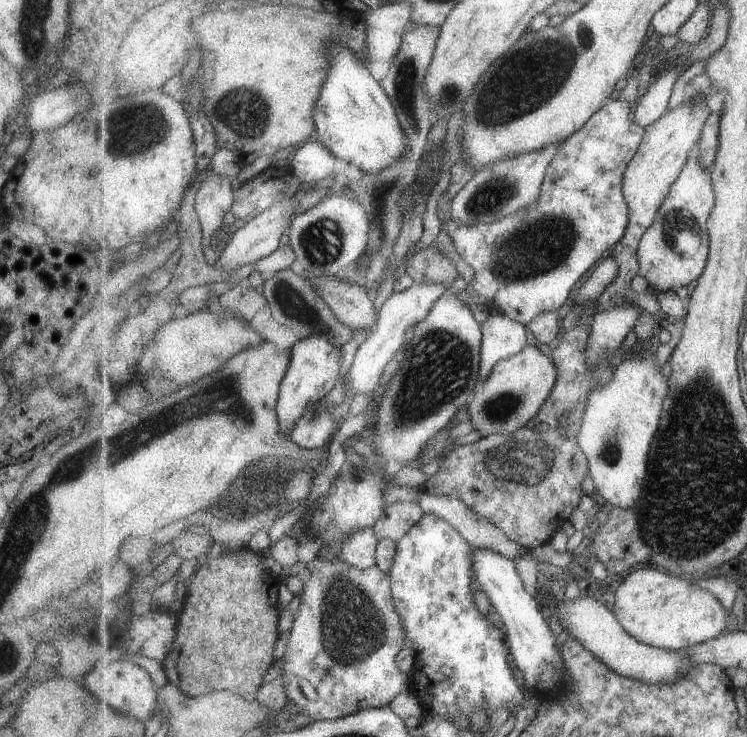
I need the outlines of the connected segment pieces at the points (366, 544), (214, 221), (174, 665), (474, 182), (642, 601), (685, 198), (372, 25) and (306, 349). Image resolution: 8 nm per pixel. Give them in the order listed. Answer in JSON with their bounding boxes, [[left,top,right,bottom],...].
[[341,527,379,570],[196,175,234,247],[162,550,283,701],[447,143,563,230],[614,566,731,649],[638,153,716,294],[365,1,412,62],[277,335,343,436]]

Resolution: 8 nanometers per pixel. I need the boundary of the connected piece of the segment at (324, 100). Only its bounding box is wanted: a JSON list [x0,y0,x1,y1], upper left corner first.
[314,45,410,173]

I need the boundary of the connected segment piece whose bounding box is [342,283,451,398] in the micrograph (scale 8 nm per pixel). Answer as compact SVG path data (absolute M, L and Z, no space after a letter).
M414 283L408 289L400 293L392 293L380 308L380 319L376 329L362 342L355 353L355 361L349 369L348 386L343 386L346 396L357 396L357 394L365 392L373 392L375 386L379 384L385 366L389 366L389 362L394 362L394 356L397 350L405 346L411 330L417 326L431 310L431 307L443 295L451 291L449 285L428 285Z

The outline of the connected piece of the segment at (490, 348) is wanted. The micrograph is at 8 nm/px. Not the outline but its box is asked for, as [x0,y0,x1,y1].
[481,309,533,382]

